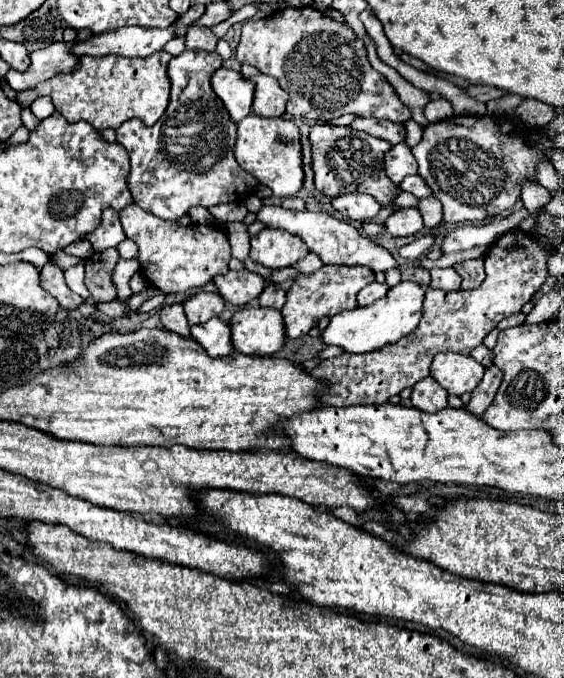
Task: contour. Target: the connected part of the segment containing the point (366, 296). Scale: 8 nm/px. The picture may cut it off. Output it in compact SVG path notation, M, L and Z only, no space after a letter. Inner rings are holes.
M373 281L373 283L369 283L365 289L361 289L361 293L357 295L357 305L367 307L367 305L375 303L377 299L385 297L387 291L389 291L389 285L387 285L387 283L377 283L377 281Z

